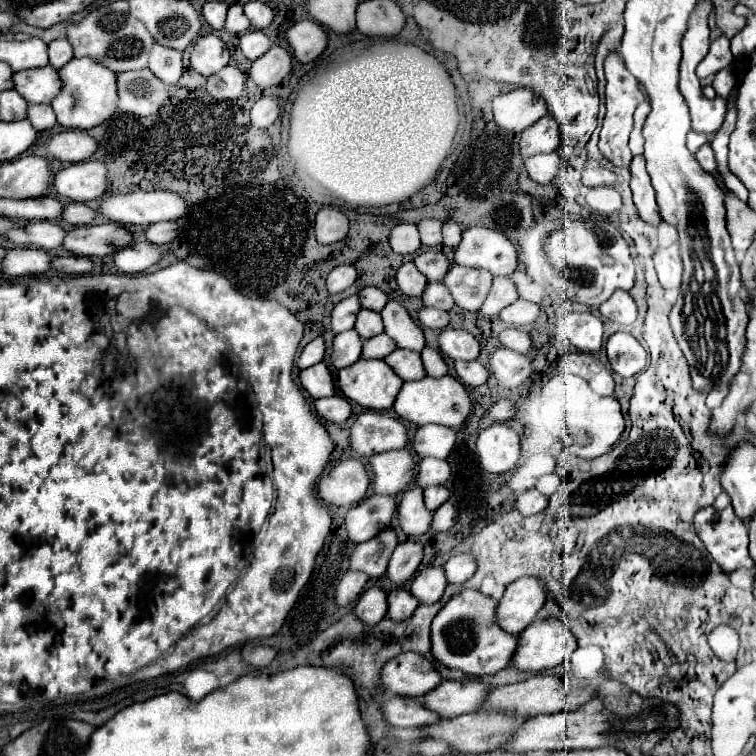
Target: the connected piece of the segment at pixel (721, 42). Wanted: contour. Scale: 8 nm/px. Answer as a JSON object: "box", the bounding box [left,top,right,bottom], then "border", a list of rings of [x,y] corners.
{"box":[697,36,733,78],"border":[[[719,36],[717,40],[711,42],[705,60],[701,60],[701,64],[697,66],[697,76],[699,76],[699,78],[713,76],[713,74],[717,74],[721,68],[729,66],[731,60],[733,60],[733,54],[731,54],[729,40],[727,40],[725,36]]]}

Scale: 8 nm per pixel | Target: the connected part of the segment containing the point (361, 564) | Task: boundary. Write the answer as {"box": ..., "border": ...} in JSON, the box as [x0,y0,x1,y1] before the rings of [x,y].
{"box":[351,528,397,578],"border":[[[387,528],[385,532],[379,532],[379,536],[359,544],[351,554],[351,570],[361,570],[371,578],[379,578],[385,574],[385,568],[389,564],[389,558],[397,546],[397,536],[393,528]]]}

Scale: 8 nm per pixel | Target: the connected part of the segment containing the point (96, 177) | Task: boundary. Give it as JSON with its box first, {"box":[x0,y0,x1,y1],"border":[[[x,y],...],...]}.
{"box":[55,160,107,202],"border":[[[97,160],[71,164],[55,174],[57,194],[73,202],[97,200],[107,192],[107,166]]]}

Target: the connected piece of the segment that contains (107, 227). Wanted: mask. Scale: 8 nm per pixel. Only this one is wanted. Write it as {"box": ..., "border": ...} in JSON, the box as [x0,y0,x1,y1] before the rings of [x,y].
{"box":[63,222,133,256],"border":[[[109,222],[97,226],[77,226],[67,232],[63,248],[77,256],[109,256],[133,242],[133,232],[127,226]]]}

